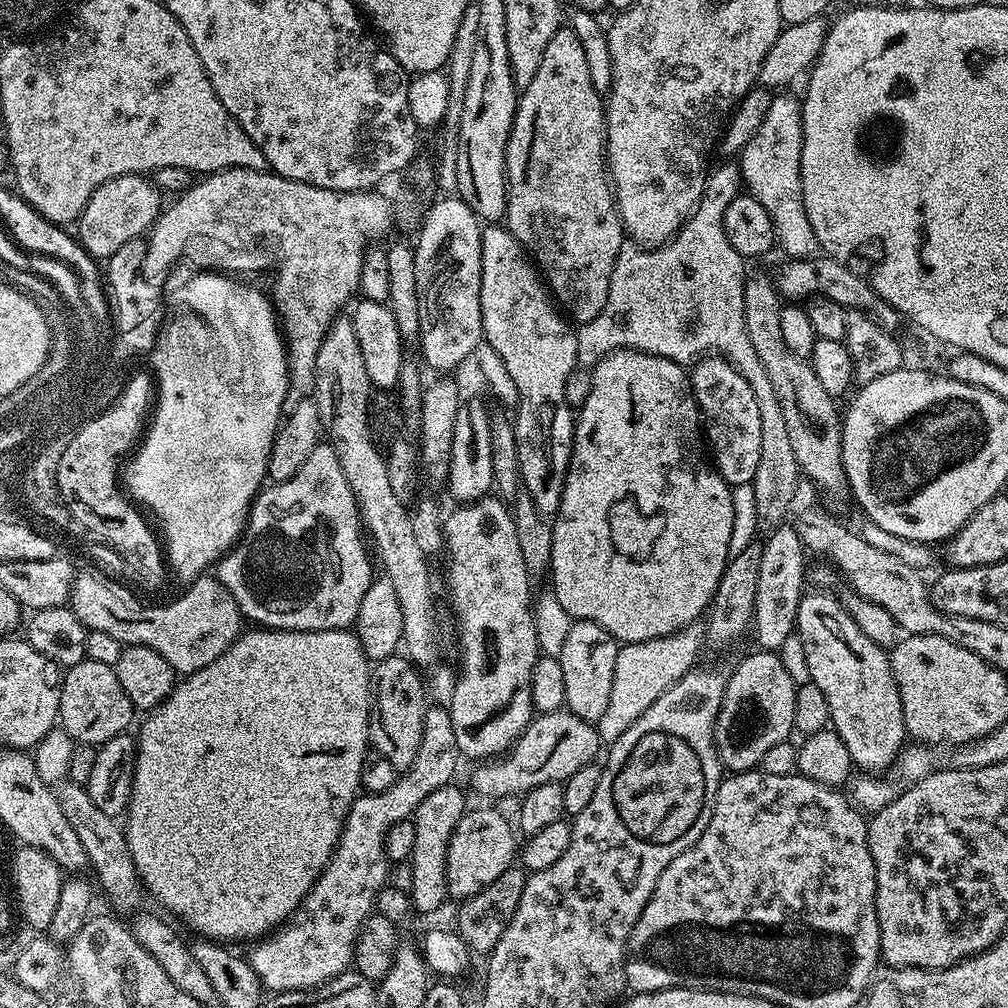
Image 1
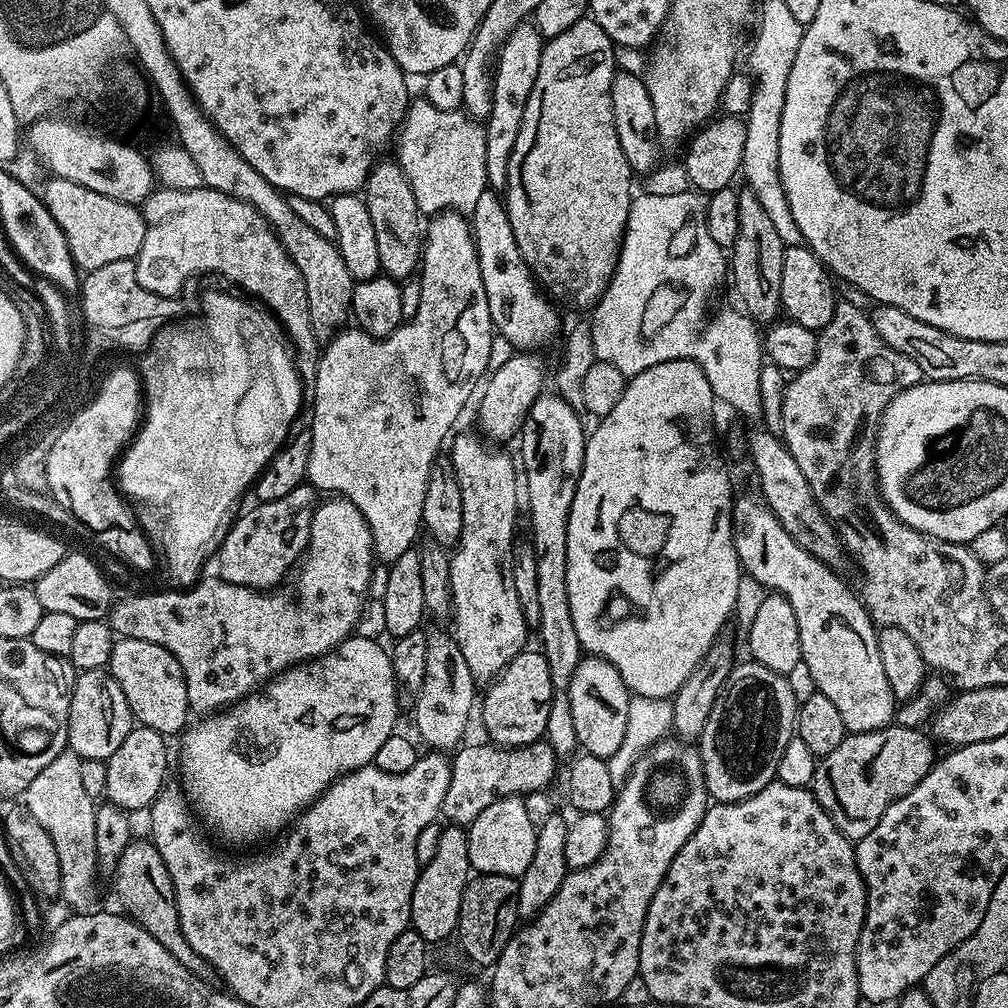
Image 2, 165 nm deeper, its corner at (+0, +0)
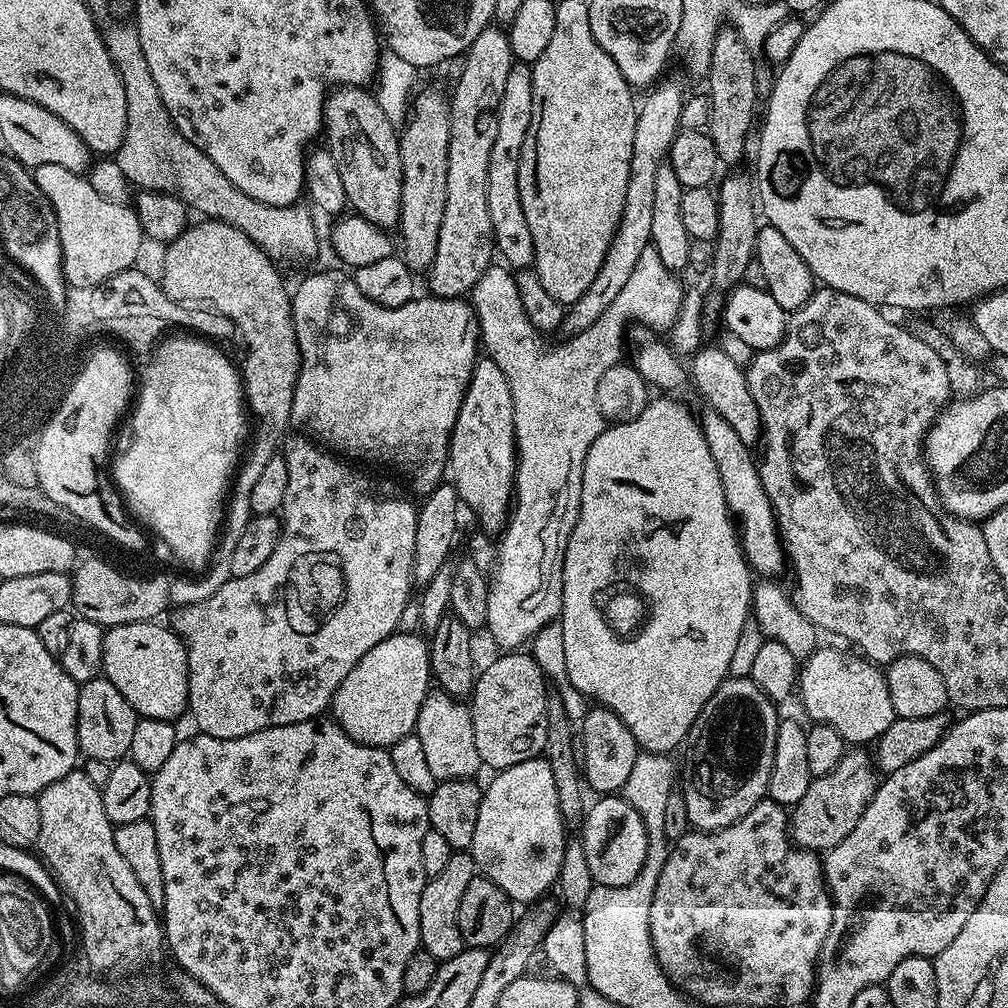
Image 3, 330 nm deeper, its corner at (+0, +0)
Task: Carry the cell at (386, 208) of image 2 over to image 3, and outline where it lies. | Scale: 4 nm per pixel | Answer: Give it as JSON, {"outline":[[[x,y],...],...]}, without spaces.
{"outline":[[[337,86],[324,97],[323,139],[338,166],[346,189],[348,208],[366,222],[392,230],[400,222],[402,202],[402,158],[398,128],[390,124],[385,111],[367,87]]]}

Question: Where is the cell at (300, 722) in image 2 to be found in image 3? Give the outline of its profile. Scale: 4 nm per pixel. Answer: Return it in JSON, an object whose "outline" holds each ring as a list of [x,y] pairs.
{"outline":[[[397,631],[378,642],[374,650],[362,654],[362,662],[342,678],[342,686],[338,686],[332,699],[331,719],[359,744],[387,750],[398,738],[416,731],[418,710],[422,710],[422,702],[430,691],[429,641],[415,631],[404,631]]]}

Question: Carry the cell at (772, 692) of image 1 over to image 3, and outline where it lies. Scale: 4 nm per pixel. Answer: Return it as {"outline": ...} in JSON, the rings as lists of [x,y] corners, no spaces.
{"outline":[[[729,675],[718,690],[710,694],[706,706],[702,706],[694,726],[688,732],[688,769],[682,772],[686,814],[693,829],[702,832],[722,830],[750,814],[750,810],[754,810],[754,806],[768,796],[768,783],[774,766],[774,742],[782,719],[776,708],[777,701],[772,700],[749,677]]]}

